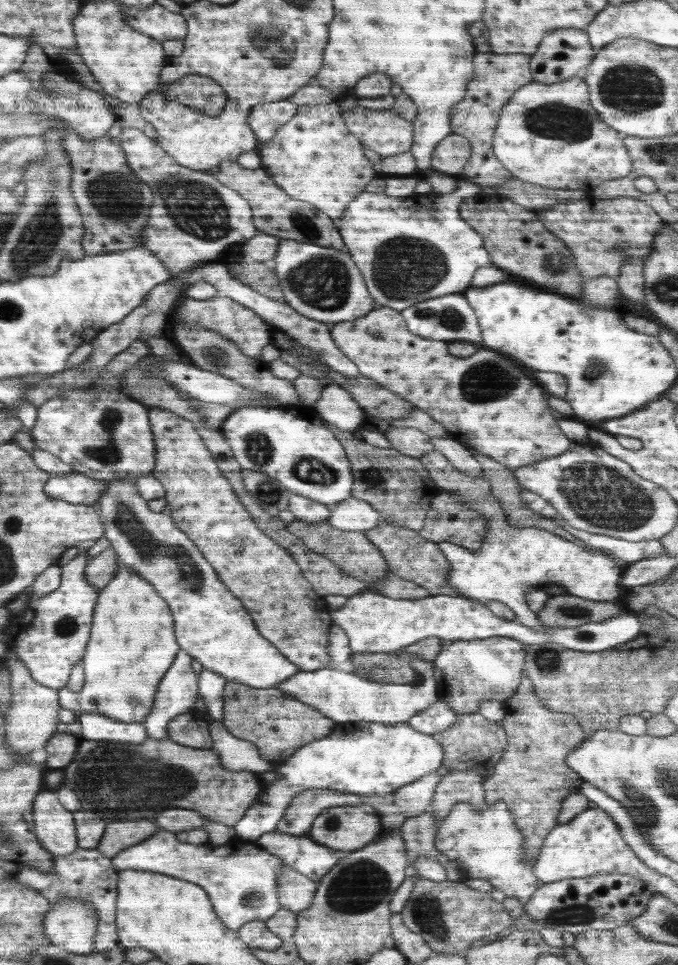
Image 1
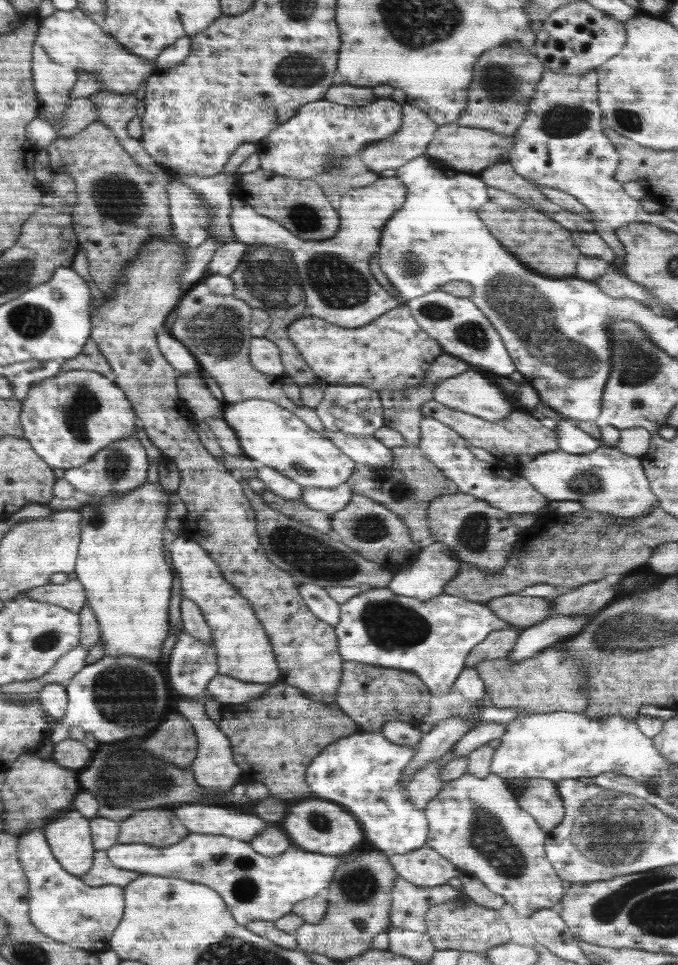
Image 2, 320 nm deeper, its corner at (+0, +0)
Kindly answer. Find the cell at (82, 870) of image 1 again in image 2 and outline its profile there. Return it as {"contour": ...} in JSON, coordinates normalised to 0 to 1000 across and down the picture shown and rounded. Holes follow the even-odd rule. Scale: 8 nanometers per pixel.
{"contour":[[[140,882],[140,893],[130,905],[118,910],[134,919],[171,917],[184,919],[208,906],[193,902],[183,902],[168,897],[168,894],[158,888],[156,882]]]}

